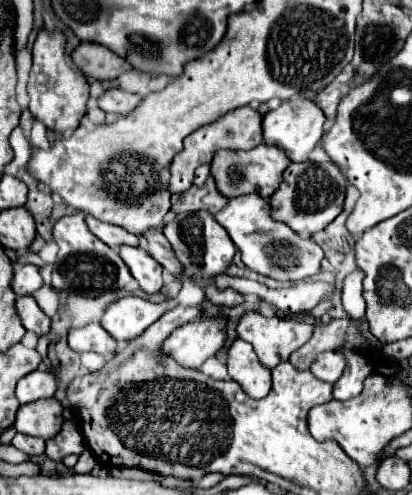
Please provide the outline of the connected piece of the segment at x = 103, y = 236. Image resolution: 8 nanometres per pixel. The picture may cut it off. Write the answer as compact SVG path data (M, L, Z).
M85 215L85 221L89 225L89 229L103 241L107 243L111 249L117 249L121 245L133 245L137 247L139 245L139 239L137 235L125 231L125 229L119 229L117 225L111 225L111 223L103 223L91 215Z

